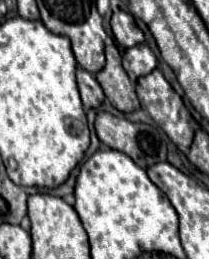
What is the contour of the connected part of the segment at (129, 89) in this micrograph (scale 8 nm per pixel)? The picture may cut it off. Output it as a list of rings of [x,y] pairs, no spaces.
[[[108,38],[106,42],[106,66],[96,74],[98,84],[102,86],[106,98],[110,100],[110,104],[120,110],[120,112],[132,112],[140,108],[138,96],[134,92],[134,86],[126,74],[126,70],[122,68],[122,56],[114,44],[112,38]]]

